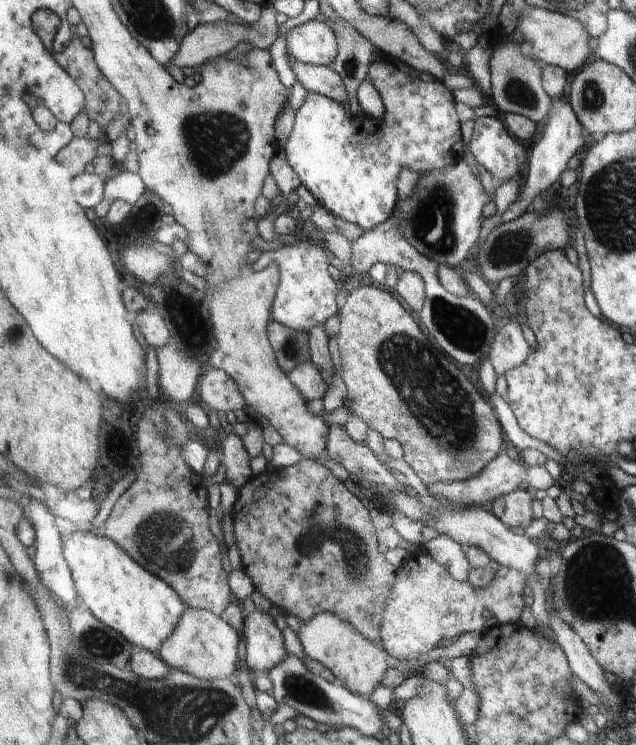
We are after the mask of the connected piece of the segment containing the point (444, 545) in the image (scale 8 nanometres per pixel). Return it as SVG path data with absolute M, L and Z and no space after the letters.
M438 535L425 544L426 552L441 563L455 581L468 582L471 566L465 555L465 547L448 535Z

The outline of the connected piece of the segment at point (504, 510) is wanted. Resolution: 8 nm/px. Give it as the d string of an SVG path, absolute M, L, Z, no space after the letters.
M518 489L510 494L499 496L488 507L507 527L526 528L532 521L533 493Z

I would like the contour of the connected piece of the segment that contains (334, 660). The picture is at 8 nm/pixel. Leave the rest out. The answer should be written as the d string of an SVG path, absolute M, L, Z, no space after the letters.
M318 613L310 621L301 623L298 636L306 656L322 663L336 677L338 683L357 695L368 698L374 688L380 686L384 673L392 666L384 649L380 650L375 644L370 644L369 639L332 613Z

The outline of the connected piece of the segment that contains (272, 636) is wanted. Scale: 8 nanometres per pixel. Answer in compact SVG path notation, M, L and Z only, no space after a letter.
M256 609L244 615L246 658L244 664L251 674L267 675L287 657L283 634L268 613Z

